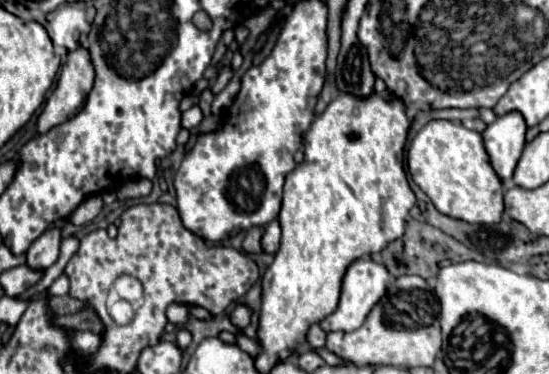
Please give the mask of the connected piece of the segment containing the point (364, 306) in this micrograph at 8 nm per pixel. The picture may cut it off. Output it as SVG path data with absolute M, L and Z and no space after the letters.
M357 259L355 263L349 265L345 277L343 277L343 289L341 289L341 301L339 301L339 307L333 315L329 315L325 321L321 321L319 325L329 333L329 331L355 331L359 329L369 311L373 309L373 305L385 295L387 291L387 285L389 285L389 271L385 269L385 265L381 263L375 263L371 259Z

